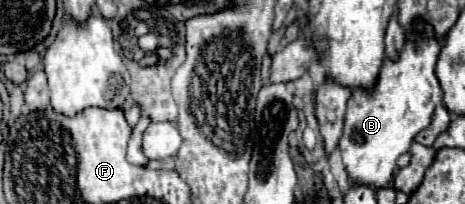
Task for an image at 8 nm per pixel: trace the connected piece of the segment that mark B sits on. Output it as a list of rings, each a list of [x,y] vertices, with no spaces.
[[[417,22],[415,30],[423,32],[425,38],[421,42],[407,42],[399,54],[399,60],[389,62],[385,60],[381,66],[379,80],[373,90],[353,90],[347,102],[347,116],[345,116],[345,130],[339,142],[339,150],[343,154],[345,168],[349,178],[355,184],[365,184],[371,188],[385,188],[393,180],[393,172],[397,168],[397,158],[409,150],[413,138],[431,124],[431,116],[435,108],[443,102],[443,90],[435,76],[435,62],[441,50],[441,42],[433,38],[433,30],[425,22]]]

